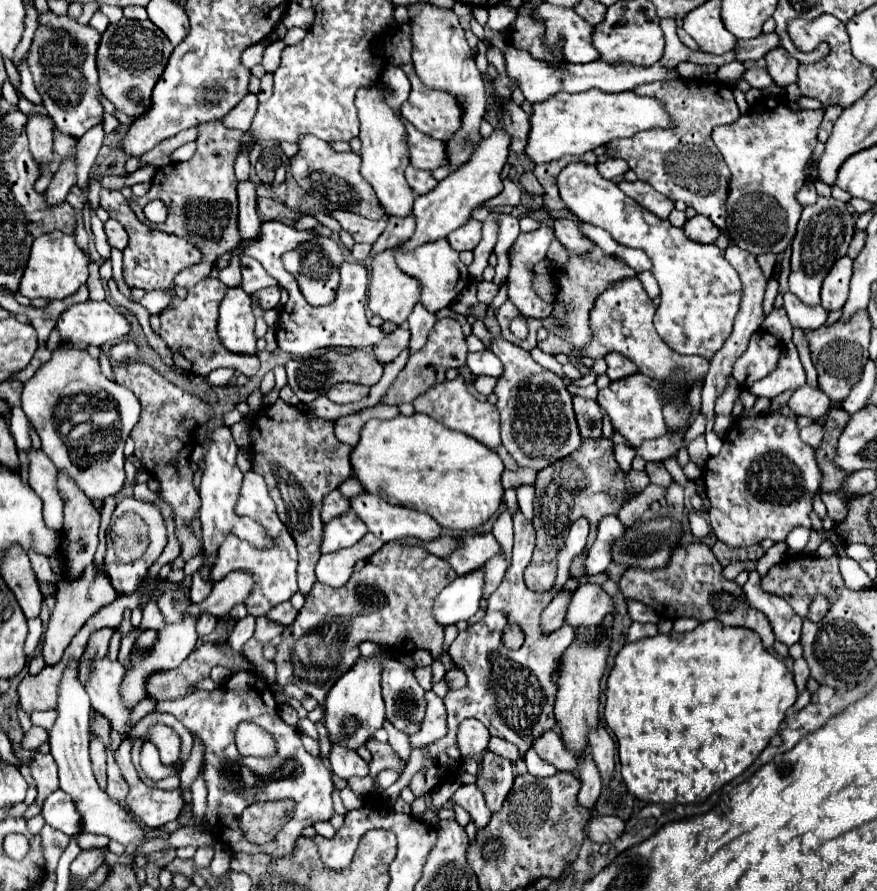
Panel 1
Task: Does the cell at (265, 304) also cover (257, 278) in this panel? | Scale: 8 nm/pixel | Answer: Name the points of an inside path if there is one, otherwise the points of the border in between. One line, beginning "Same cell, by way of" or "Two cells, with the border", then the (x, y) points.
Two cells, with the border (251, 295), (254, 292), (263, 290), (264, 288), (279, 285)

